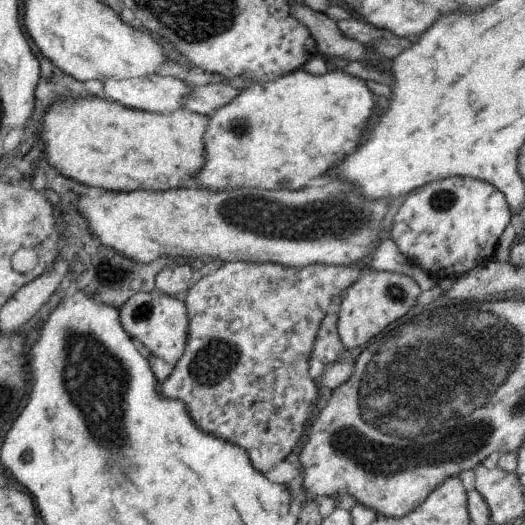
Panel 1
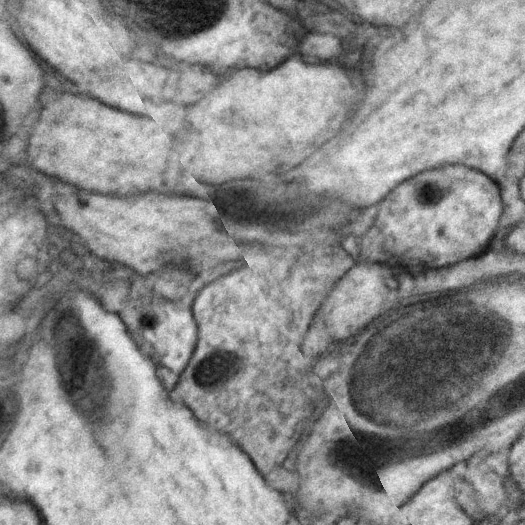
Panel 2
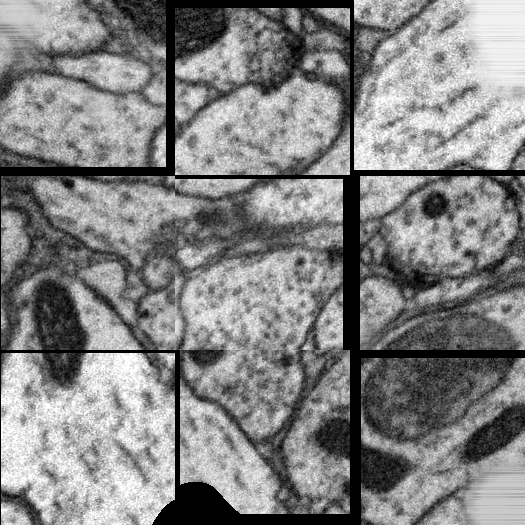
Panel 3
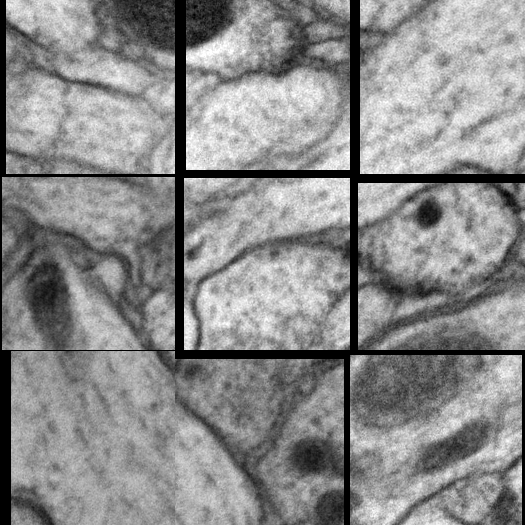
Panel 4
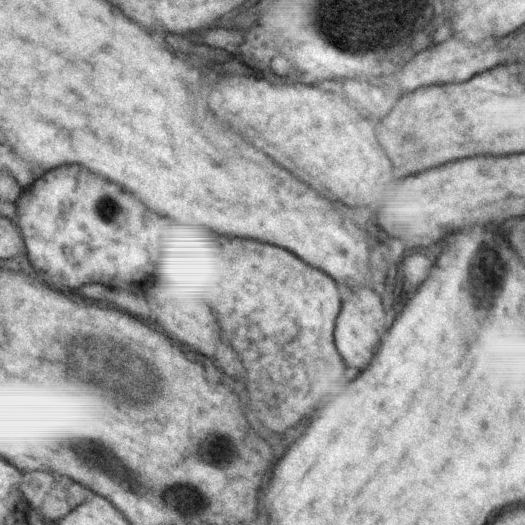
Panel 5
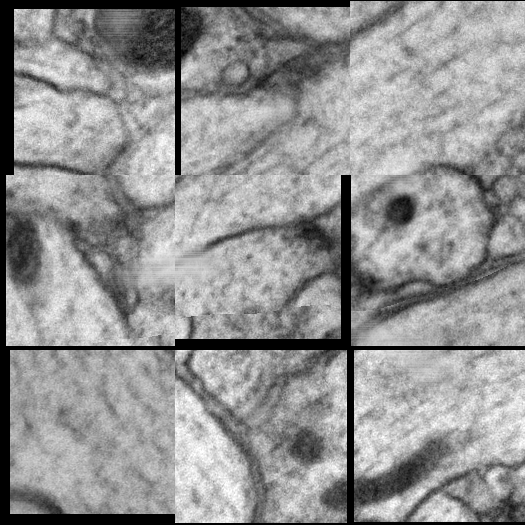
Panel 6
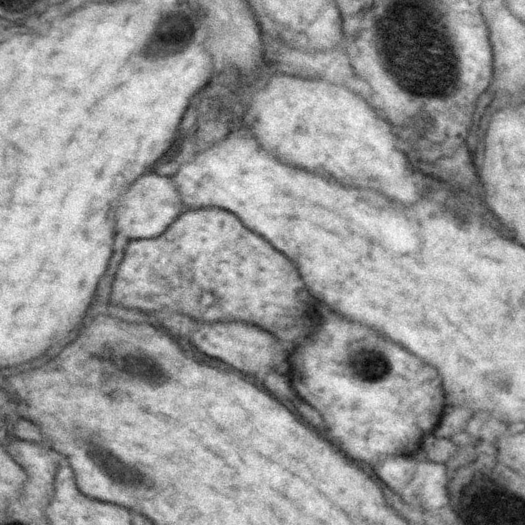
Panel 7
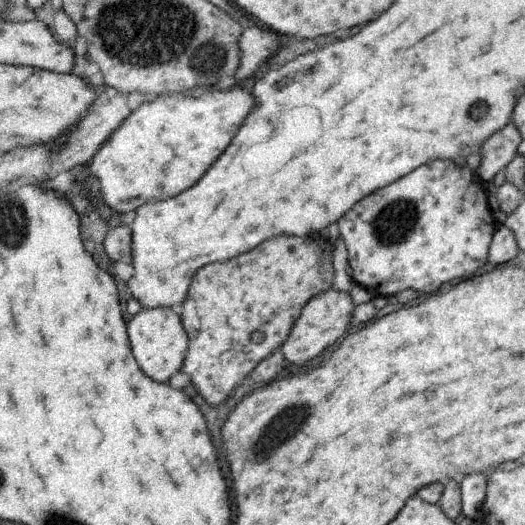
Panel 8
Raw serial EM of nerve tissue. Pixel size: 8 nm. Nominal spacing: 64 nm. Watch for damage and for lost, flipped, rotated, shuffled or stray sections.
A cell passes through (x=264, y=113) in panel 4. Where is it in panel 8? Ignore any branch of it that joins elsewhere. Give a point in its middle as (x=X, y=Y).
(x=162, y=150)

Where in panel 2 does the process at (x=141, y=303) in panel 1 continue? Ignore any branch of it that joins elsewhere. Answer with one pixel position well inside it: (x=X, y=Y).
(x=172, y=330)

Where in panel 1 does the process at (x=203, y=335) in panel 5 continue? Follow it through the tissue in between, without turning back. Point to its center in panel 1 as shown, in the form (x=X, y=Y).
(x=379, y=300)

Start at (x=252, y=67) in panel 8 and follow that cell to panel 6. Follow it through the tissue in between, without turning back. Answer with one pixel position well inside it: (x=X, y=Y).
(x=283, y=50)

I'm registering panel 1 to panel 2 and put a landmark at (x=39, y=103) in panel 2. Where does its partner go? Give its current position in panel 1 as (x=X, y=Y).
(x=33, y=94)

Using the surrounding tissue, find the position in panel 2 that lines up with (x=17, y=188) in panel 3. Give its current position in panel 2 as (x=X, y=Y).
(x=23, y=197)

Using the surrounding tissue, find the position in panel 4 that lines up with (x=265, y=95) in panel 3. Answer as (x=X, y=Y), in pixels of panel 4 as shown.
(x=276, y=83)

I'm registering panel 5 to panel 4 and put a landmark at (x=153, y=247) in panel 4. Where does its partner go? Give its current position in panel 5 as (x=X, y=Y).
(x=373, y=245)

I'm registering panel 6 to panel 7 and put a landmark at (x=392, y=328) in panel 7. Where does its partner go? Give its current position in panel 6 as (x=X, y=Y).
(x=371, y=176)

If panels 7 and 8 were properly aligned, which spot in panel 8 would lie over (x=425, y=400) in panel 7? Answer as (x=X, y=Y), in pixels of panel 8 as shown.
(x=460, y=184)

